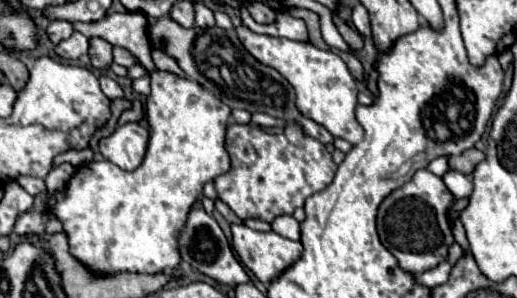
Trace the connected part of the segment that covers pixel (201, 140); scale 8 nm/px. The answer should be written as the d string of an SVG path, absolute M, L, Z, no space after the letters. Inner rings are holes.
M155 71L151 73L151 95L147 99L147 121L149 121L149 147L147 147L147 155L143 159L143 163L135 169L135 171L123 171L119 169L117 165L109 163L109 161L89 161L89 163L83 163L75 169L75 175L71 175L71 179L67 181L65 185L65 197L49 207L45 207L41 211L41 215L45 217L49 211L61 221L63 225L63 231L67 233L69 237L69 253L81 263L87 267L87 271L91 271L93 275L115 275L115 273L147 273L147 275L155 275L155 273L169 273L173 269L179 267L181 263L181 253L179 253L179 247L177 247L177 239L179 239L179 233L183 229L183 221L187 221L187 213L191 211L193 203L201 197L203 193L203 185L213 181L215 177L219 177L221 173L225 173L229 169L229 155L225 151L225 129L227 129L227 121L231 117L231 109L227 105L223 105L217 97L213 97L209 91L205 91L199 83L191 81L191 79L181 79L173 73L167 73L167 71Z

